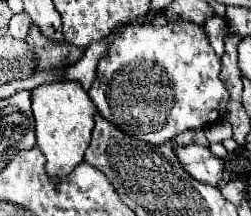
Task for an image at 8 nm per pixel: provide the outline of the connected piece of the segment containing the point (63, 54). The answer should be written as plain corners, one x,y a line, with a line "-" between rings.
32,26
26,42
30,44
30,48
38,58
36,70
50,70
50,68
62,68
62,66
74,64
84,56
84,50
86,50
80,46
70,46
64,40
62,42
52,40
44,36
36,26

